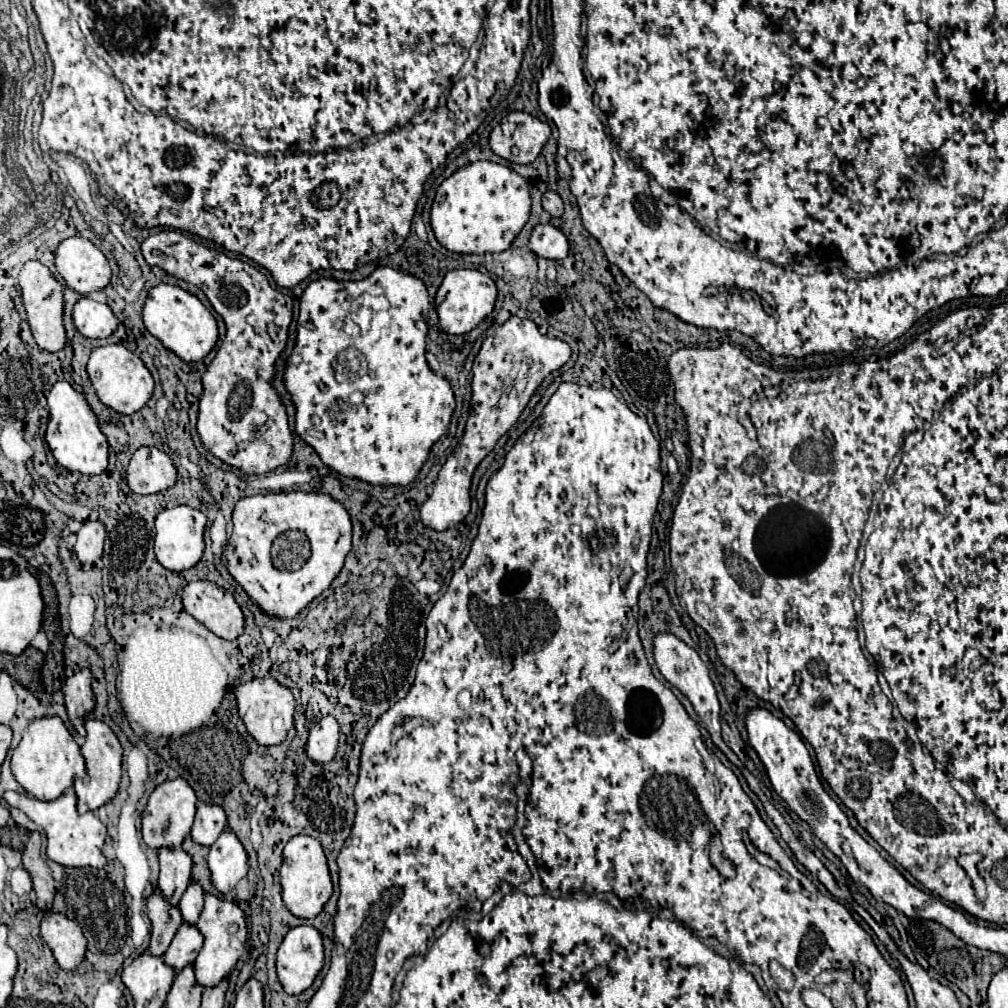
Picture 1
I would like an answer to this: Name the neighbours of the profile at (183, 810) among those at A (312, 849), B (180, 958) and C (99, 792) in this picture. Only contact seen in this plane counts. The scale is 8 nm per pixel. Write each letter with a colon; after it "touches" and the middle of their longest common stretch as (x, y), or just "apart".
A: apart
B: apart
C: apart

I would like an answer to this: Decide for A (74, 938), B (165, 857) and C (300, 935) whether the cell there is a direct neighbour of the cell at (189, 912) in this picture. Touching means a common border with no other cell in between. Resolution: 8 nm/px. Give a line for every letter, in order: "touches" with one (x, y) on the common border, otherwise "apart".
A: apart
B: touches (183, 893)
C: apart

